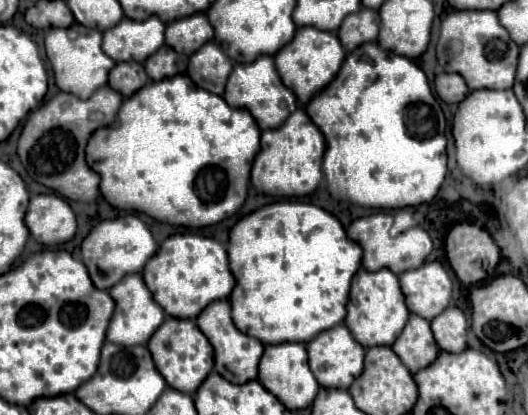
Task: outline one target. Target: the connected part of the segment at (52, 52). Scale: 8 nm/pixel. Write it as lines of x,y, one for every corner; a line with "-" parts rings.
72,24
68,28
52,28
45,34
45,51
52,70
56,84
62,92
76,94
78,98
90,98
100,86
106,84
108,72
112,70
114,62
108,58
100,44
102,44
102,32
100,30
88,30
86,26

